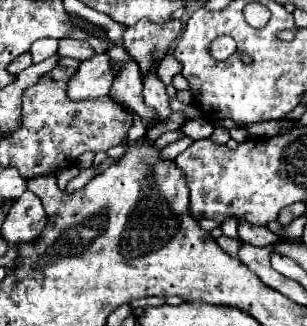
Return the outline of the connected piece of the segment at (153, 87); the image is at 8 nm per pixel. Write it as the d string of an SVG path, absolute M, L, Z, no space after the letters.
M154 64L154 72L148 72L144 76L144 90L142 90L144 102L146 106L154 108L160 116L160 120L164 120L172 110L168 106L168 94L166 94L166 86L162 84L162 80L158 78L158 64Z

